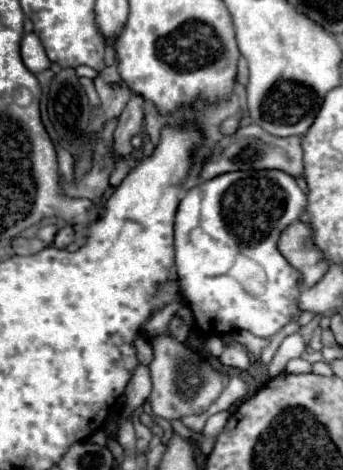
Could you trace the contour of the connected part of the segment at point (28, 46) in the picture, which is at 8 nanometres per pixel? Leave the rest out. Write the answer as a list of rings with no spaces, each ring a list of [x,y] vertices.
[[[27,33],[21,41],[21,57],[23,57],[23,63],[27,65],[29,71],[33,73],[39,73],[39,71],[45,71],[49,69],[51,61],[39,41],[39,37],[35,33]]]

